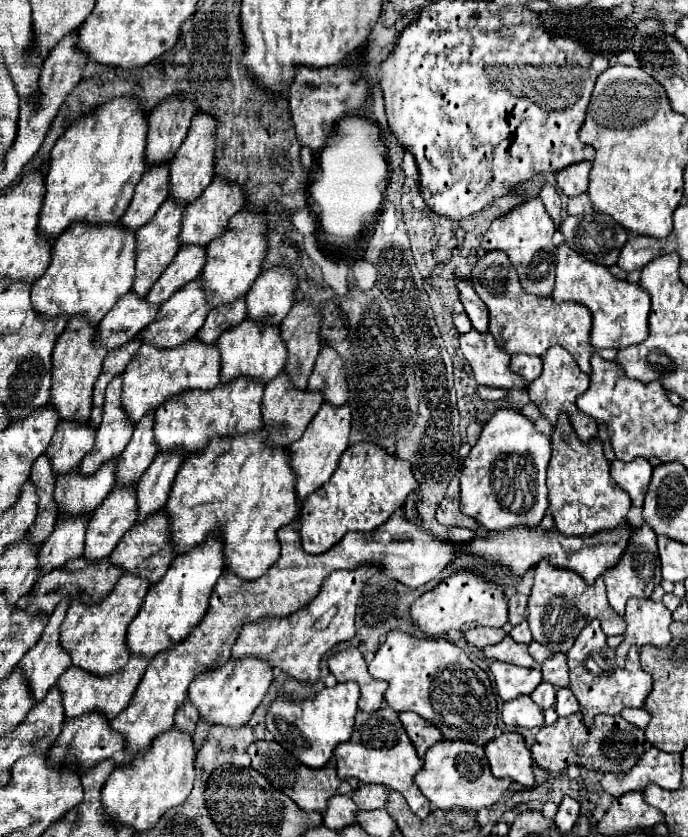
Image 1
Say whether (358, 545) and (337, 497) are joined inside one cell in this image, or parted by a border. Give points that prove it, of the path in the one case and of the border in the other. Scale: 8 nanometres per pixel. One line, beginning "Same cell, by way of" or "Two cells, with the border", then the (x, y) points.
Two cells, with the border (319, 554), (323, 554), (330, 550), (330, 548), (335, 547), (348, 532), (367, 534), (368, 532), (375, 531), (376, 528), (385, 524), (390, 518)

